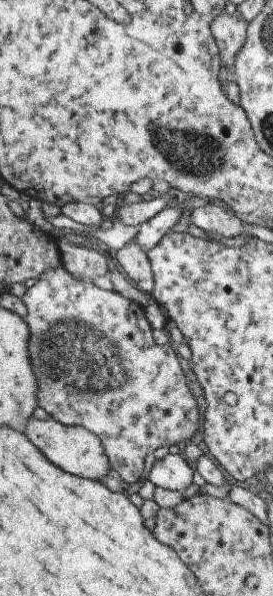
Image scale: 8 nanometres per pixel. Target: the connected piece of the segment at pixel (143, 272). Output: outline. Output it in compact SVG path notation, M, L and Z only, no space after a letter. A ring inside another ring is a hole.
M133 240L116 250L115 258L113 263L120 264L122 271L134 283L136 289L142 293L151 291L154 283L147 255Z

